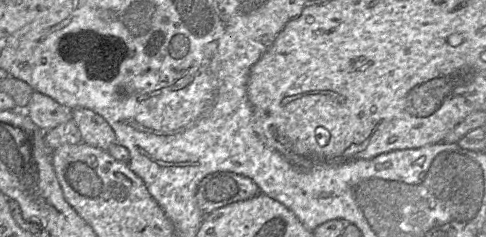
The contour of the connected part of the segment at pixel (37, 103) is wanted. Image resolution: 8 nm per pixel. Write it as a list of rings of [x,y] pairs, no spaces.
[[[34,91],[26,115],[43,131],[51,130],[70,119],[71,110],[51,97]]]

